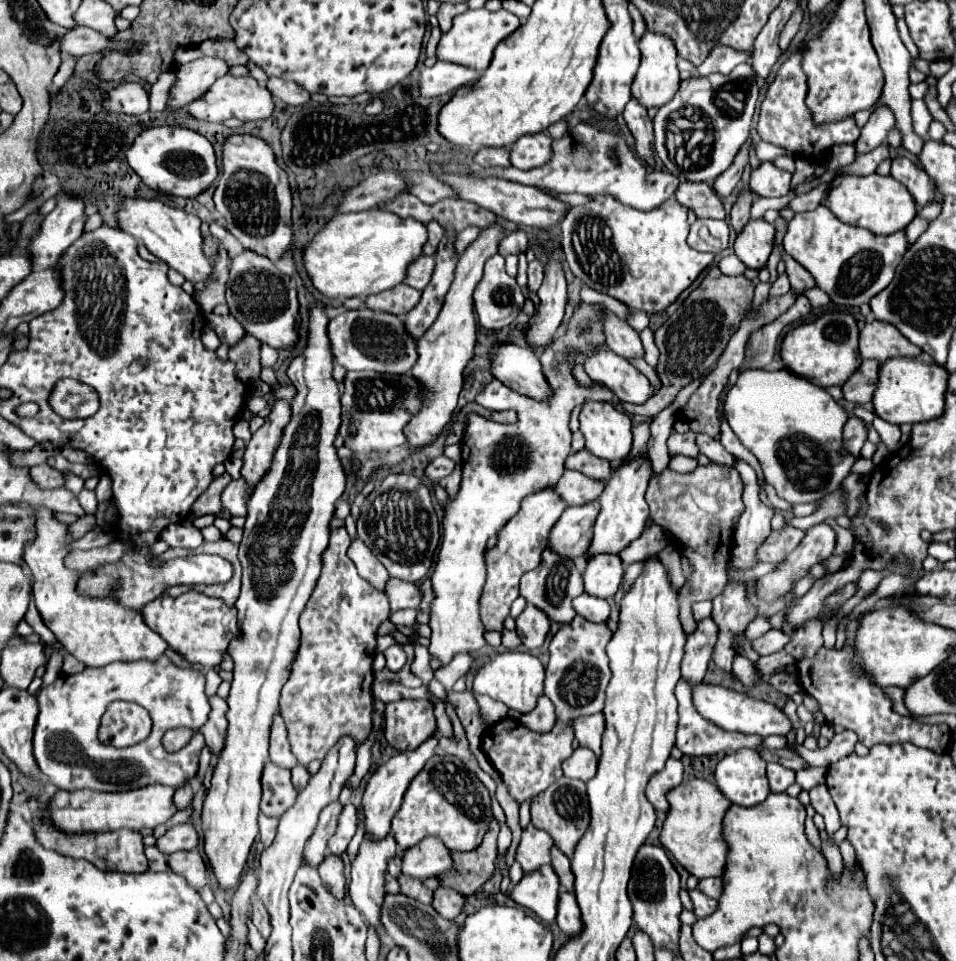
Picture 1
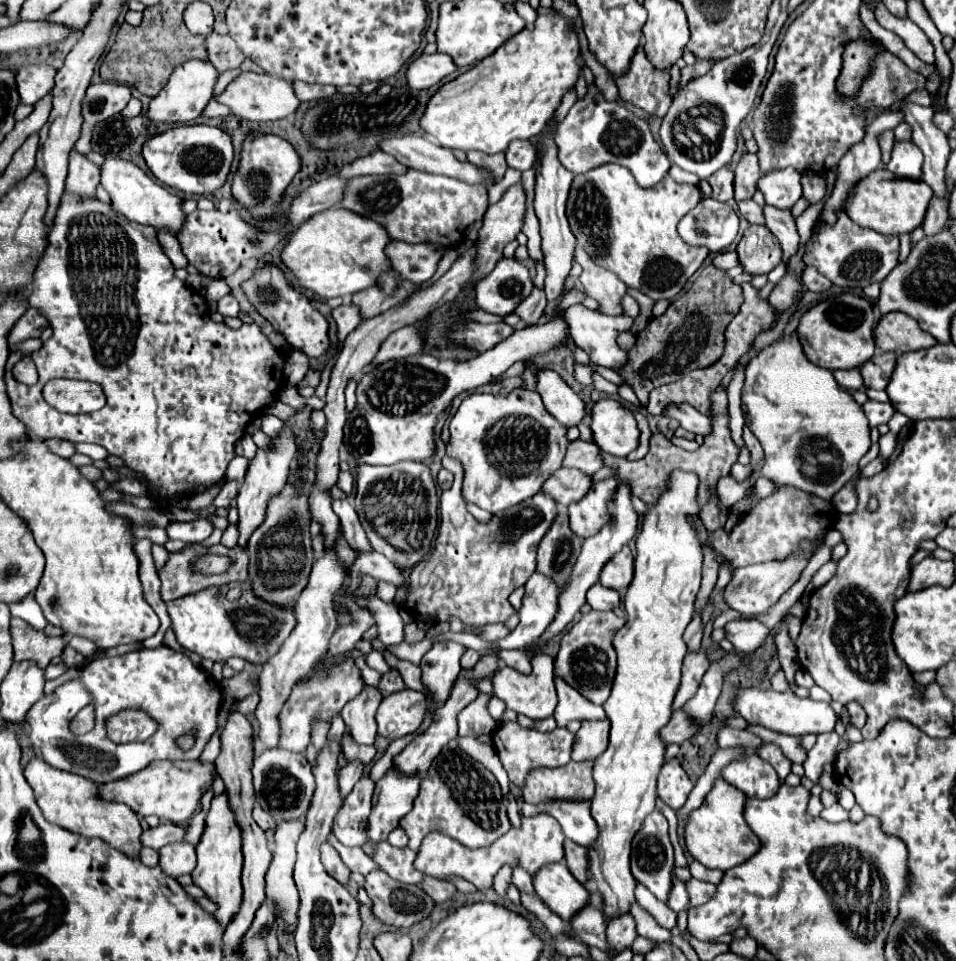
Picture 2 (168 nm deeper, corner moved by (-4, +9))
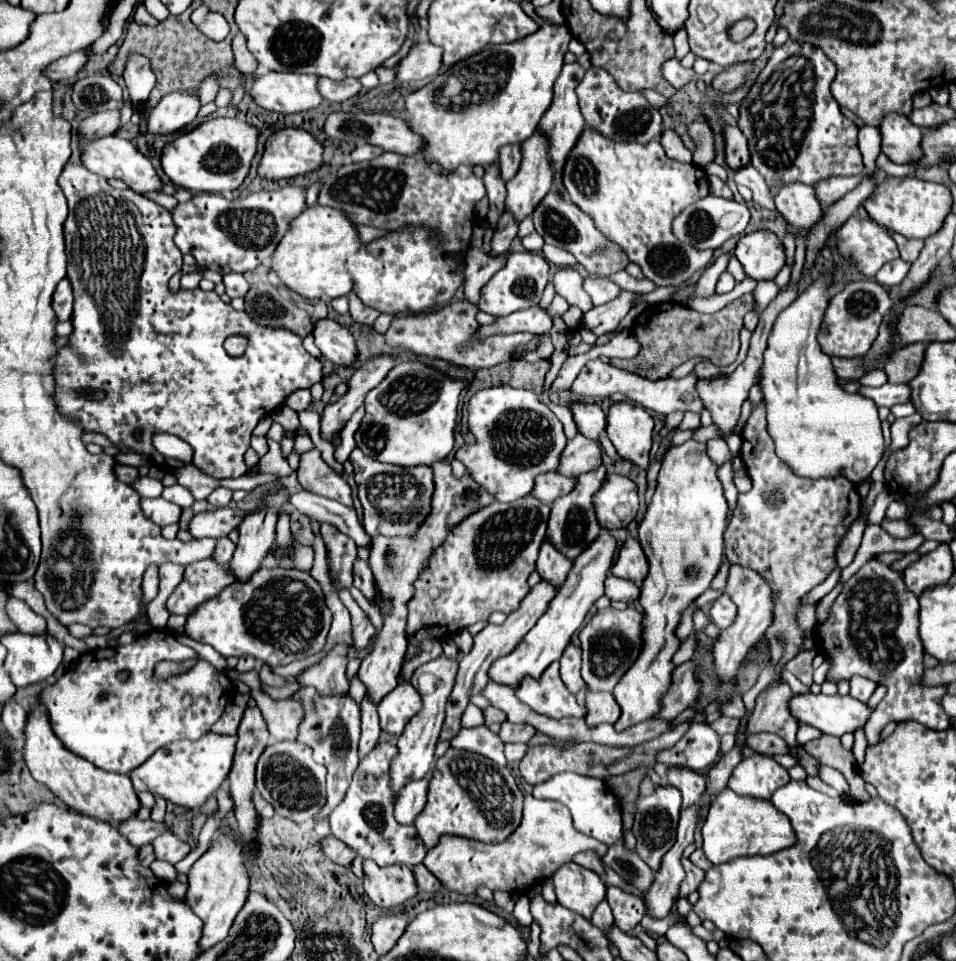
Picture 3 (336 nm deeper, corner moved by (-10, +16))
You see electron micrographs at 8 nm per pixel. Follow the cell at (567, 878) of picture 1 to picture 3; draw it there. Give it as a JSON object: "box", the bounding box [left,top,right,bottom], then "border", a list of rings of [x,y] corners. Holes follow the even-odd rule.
{"box":[574,852,606,876],"border":[[[582,852],[582,854],[574,856],[574,862],[580,864],[580,866],[584,866],[584,868],[588,868],[588,870],[594,870],[594,872],[600,874],[600,876],[606,874],[606,872],[604,872],[604,866],[602,866],[602,862],[600,862],[600,856],[598,856],[596,852]]]}

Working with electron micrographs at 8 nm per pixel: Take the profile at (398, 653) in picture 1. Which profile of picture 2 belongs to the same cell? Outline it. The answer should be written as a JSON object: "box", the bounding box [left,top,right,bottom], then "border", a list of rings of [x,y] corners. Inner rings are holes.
{"box":[360,597,404,647],"border":[[[378,597],[372,599],[360,599],[360,603],[364,603],[366,607],[370,607],[376,615],[376,627],[378,627],[378,639],[390,647],[390,645],[398,645],[404,641],[404,623],[398,615],[398,607],[396,605],[388,605]]]}

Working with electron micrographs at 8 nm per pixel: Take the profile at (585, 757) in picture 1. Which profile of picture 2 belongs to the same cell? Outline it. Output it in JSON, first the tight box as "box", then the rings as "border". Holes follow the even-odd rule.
{"box":[572,721,610,761],"border":[[[600,721],[600,723],[582,723],[580,731],[576,733],[576,741],[572,747],[572,761],[594,761],[598,759],[608,745],[608,729],[610,723]]]}

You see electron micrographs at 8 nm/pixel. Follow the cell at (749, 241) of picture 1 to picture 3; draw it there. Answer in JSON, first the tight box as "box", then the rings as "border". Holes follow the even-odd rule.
{"box":[734,230,786,282],"border":[[[768,230],[742,236],[734,248],[734,256],[740,260],[746,276],[756,282],[774,280],[786,260],[782,242]]]}

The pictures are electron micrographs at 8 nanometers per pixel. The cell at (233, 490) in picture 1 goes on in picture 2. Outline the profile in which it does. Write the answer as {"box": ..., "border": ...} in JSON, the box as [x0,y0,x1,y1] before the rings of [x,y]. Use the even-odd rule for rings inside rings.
{"box":[214,481,238,507],"border":[[[226,481],[220,495],[214,499],[216,507],[230,507],[230,503],[236,499],[238,495],[238,481]]]}

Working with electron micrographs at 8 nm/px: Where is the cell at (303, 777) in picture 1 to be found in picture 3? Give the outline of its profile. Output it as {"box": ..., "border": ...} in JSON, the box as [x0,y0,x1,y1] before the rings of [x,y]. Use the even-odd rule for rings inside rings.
{"box":[296,644,350,692],"border":[[[336,644],[320,662],[304,668],[296,682],[300,686],[314,686],[320,692],[346,692],[350,686],[346,678],[348,652],[348,644]]]}

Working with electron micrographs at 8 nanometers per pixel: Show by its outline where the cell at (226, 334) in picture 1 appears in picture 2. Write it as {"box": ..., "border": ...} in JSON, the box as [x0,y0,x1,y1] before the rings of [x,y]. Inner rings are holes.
{"box":[218,295,238,317],"border":[[[226,295],[218,301],[218,313],[224,317],[238,317],[238,301],[232,295]]]}

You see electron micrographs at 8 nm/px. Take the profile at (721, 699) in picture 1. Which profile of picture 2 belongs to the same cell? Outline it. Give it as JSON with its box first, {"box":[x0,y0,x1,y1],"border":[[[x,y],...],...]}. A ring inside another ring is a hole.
{"box":[734,689,838,735],"border":[[[738,689],[734,697],[734,711],[742,715],[750,725],[762,725],[778,733],[806,735],[806,733],[826,733],[832,731],[838,715],[834,715],[828,703],[818,703],[812,699],[800,699],[794,693],[778,693],[774,689]]]}

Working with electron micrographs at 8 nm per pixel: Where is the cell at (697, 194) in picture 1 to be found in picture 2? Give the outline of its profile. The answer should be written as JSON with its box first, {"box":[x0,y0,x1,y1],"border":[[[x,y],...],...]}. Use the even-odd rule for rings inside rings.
{"box":[668,165,700,185],"border":[[[672,165],[672,169],[668,171],[668,175],[676,181],[676,183],[690,183],[690,185],[700,185],[700,179],[696,177],[696,175],[692,175],[692,173],[688,173],[688,171],[684,171],[684,169],[680,169],[680,167],[676,167],[676,165]]]}

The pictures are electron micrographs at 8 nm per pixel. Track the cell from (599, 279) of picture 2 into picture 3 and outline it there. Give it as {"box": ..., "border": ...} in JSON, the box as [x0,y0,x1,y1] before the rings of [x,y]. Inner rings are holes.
{"box":[532,188,628,274],"border":[[[552,188],[544,200],[534,208],[532,212],[532,220],[536,226],[536,232],[552,246],[564,248],[568,250],[578,264],[582,264],[588,272],[596,272],[596,274],[614,274],[618,270],[624,270],[628,266],[628,256],[624,254],[624,250],[614,244],[612,240],[608,240],[596,226],[594,220],[580,210],[576,204],[572,204],[572,200],[568,200],[566,196],[562,196],[560,190]]]}

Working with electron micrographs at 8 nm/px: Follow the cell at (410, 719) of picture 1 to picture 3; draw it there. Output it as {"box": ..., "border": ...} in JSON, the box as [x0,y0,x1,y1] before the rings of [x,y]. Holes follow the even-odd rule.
{"box":[378,682,422,736],"border":[[[400,682],[390,694],[378,702],[380,728],[388,734],[400,736],[402,728],[410,722],[414,712],[420,712],[422,700],[410,682]]]}

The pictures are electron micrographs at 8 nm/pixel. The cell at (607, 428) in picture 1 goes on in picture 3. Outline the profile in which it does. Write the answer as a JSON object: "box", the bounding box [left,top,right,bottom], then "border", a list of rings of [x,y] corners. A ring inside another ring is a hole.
{"box":[608,402,654,468],"border":[[[618,402],[608,412],[608,438],[612,440],[620,458],[648,468],[648,454],[652,448],[654,418],[646,408],[630,402]]]}

